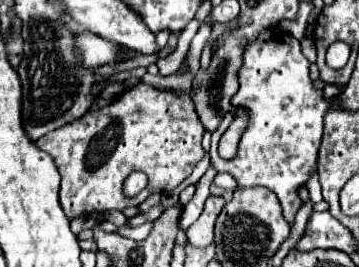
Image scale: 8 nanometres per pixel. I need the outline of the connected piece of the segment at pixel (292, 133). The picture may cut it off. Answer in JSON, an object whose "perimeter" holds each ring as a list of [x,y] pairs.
{"perimeter":[[[282,28],[264,30],[256,42],[246,46],[238,78],[240,90],[232,98],[232,106],[248,110],[248,126],[238,142],[236,156],[232,160],[224,160],[218,154],[218,142],[232,122],[233,112],[224,116],[218,130],[212,134],[212,166],[218,172],[230,172],[242,188],[264,186],[272,190],[282,204],[286,222],[292,226],[294,214],[302,204],[298,190],[306,184],[310,172],[316,170],[322,122],[330,102],[324,100],[322,92],[312,86],[308,60],[300,50],[300,42]]]}

